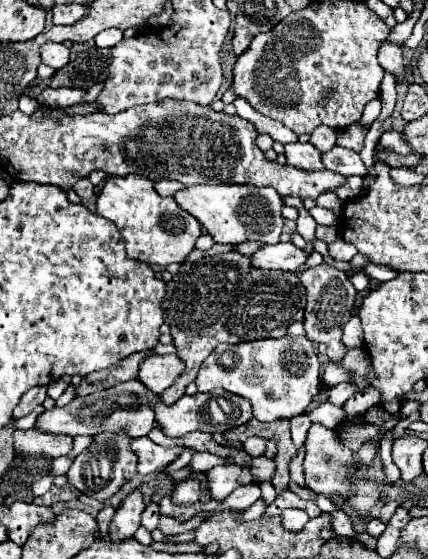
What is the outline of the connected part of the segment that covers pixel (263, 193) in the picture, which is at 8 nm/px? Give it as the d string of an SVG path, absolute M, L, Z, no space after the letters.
M198 184L180 190L174 194L174 200L220 244L240 244L246 240L276 244L284 226L284 218L280 214L282 198L272 188L258 188L250 184Z

